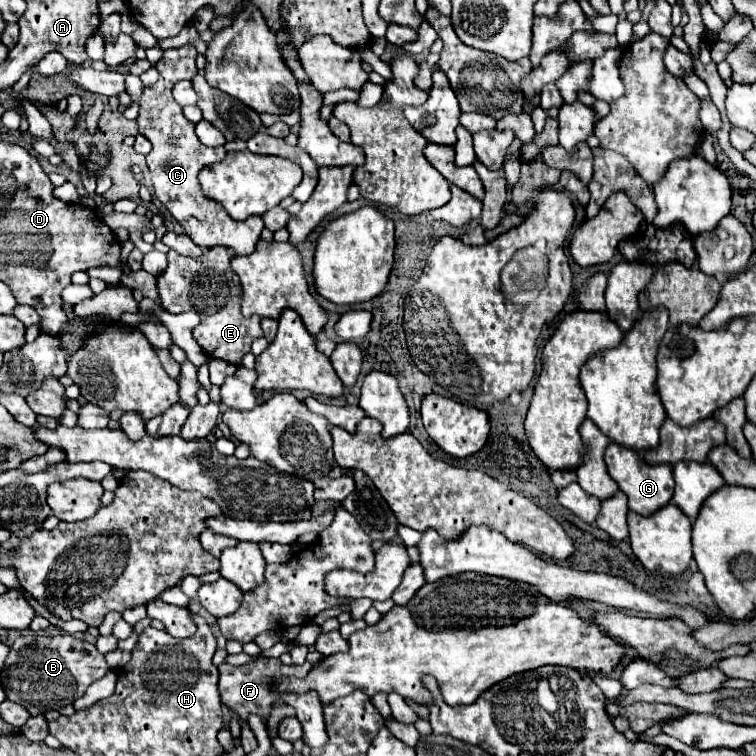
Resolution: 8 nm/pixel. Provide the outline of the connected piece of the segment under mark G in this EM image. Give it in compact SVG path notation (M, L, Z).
M610 444L606 448L606 466L608 466L608 474L612 476L612 480L620 486L620 490L628 496L628 508L636 514L642 516L652 516L656 510L664 508L670 498L672 498L672 490L674 490L674 478L672 478L672 466L648 466L638 452L628 450L624 446L616 446Z

